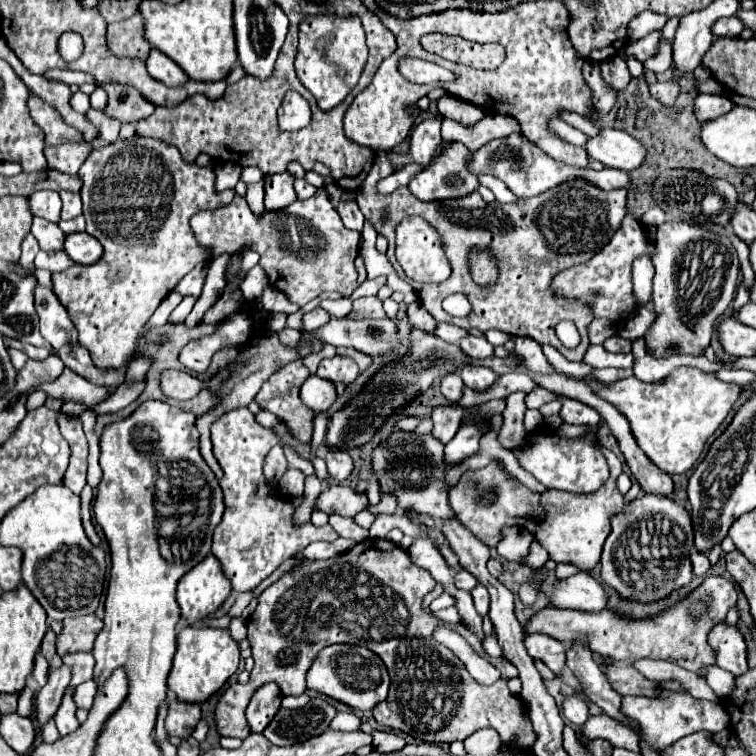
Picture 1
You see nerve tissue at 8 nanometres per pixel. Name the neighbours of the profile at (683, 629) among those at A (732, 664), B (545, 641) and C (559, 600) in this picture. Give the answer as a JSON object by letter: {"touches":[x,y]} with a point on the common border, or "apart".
{"A":{"touches":[710,646]},"B":{"touches":[549,635]},"C":{"touches":[577,609]}}

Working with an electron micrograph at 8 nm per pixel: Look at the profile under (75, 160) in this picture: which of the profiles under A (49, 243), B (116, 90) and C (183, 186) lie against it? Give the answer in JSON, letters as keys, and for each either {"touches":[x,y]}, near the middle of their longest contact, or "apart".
{"A":"apart","B":"apart","C":{"touches":[86,160]}}

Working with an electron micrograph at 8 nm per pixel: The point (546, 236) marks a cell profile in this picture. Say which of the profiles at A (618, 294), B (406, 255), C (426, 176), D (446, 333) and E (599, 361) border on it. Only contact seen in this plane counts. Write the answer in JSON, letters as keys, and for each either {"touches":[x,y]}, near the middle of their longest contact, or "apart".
{"A":{"touches":[582,263]},"B":{"touches":[440,242]},"C":{"touches":[438,200]},"D":{"touches":[454,324]},"E":{"touches":[585,352]}}

